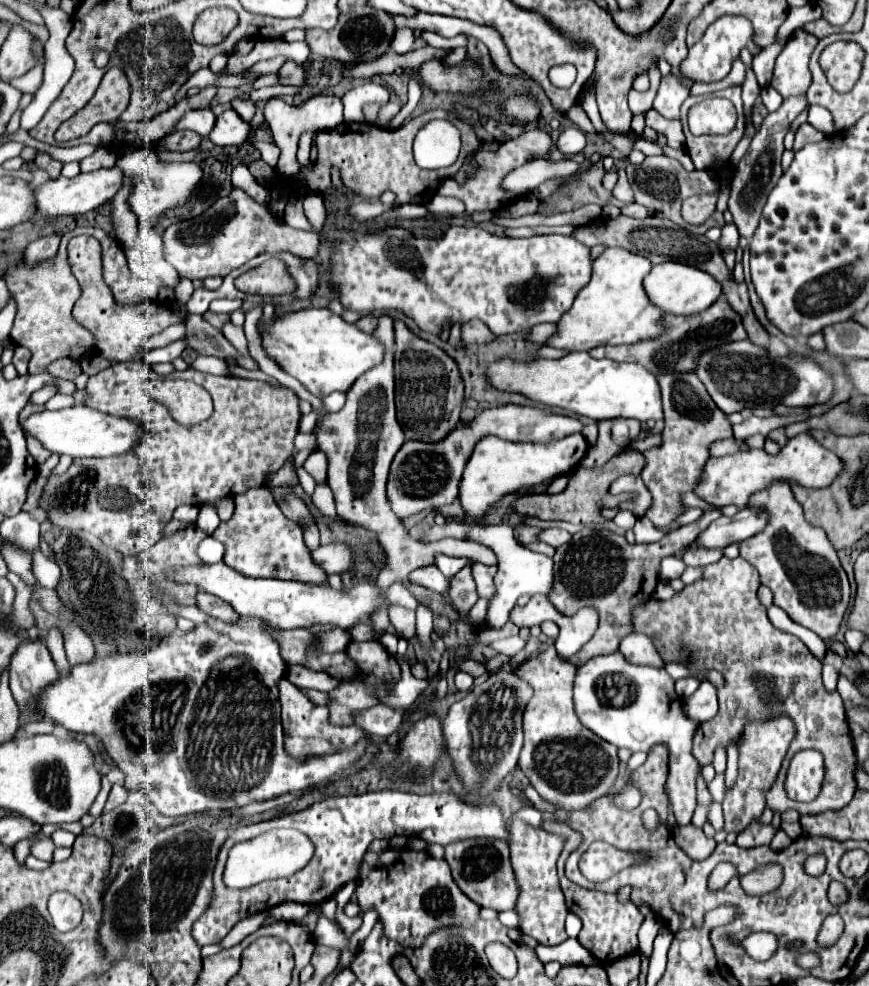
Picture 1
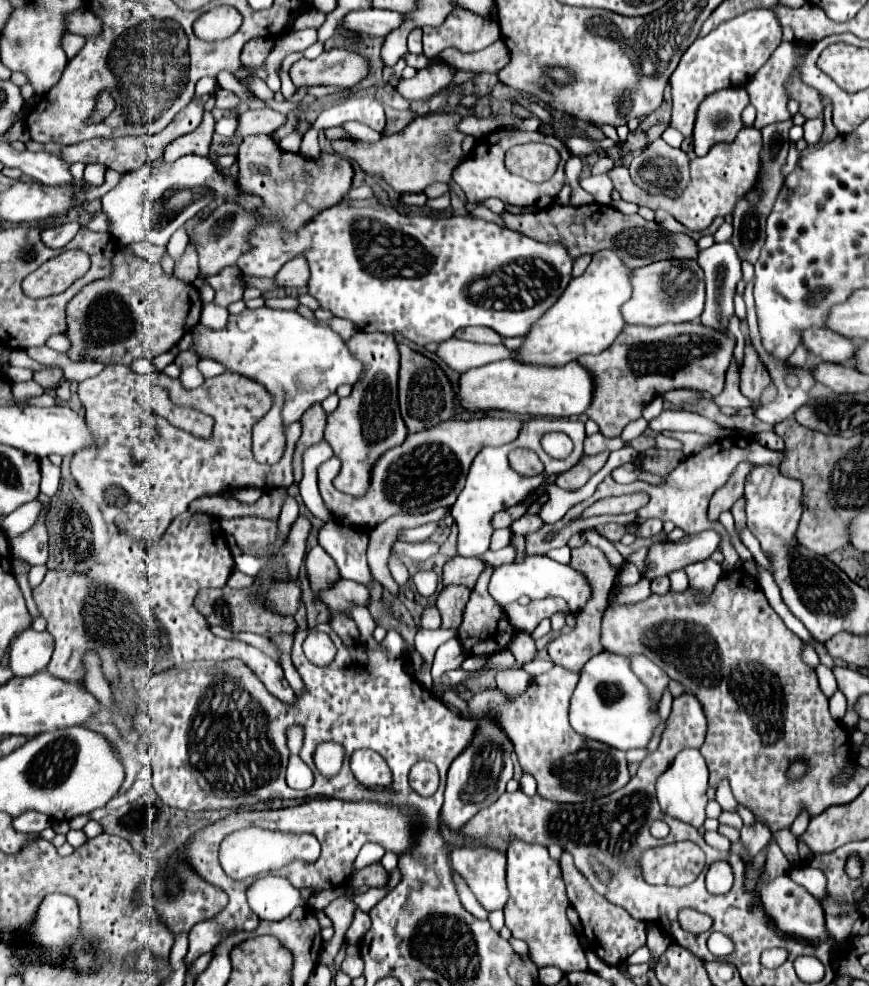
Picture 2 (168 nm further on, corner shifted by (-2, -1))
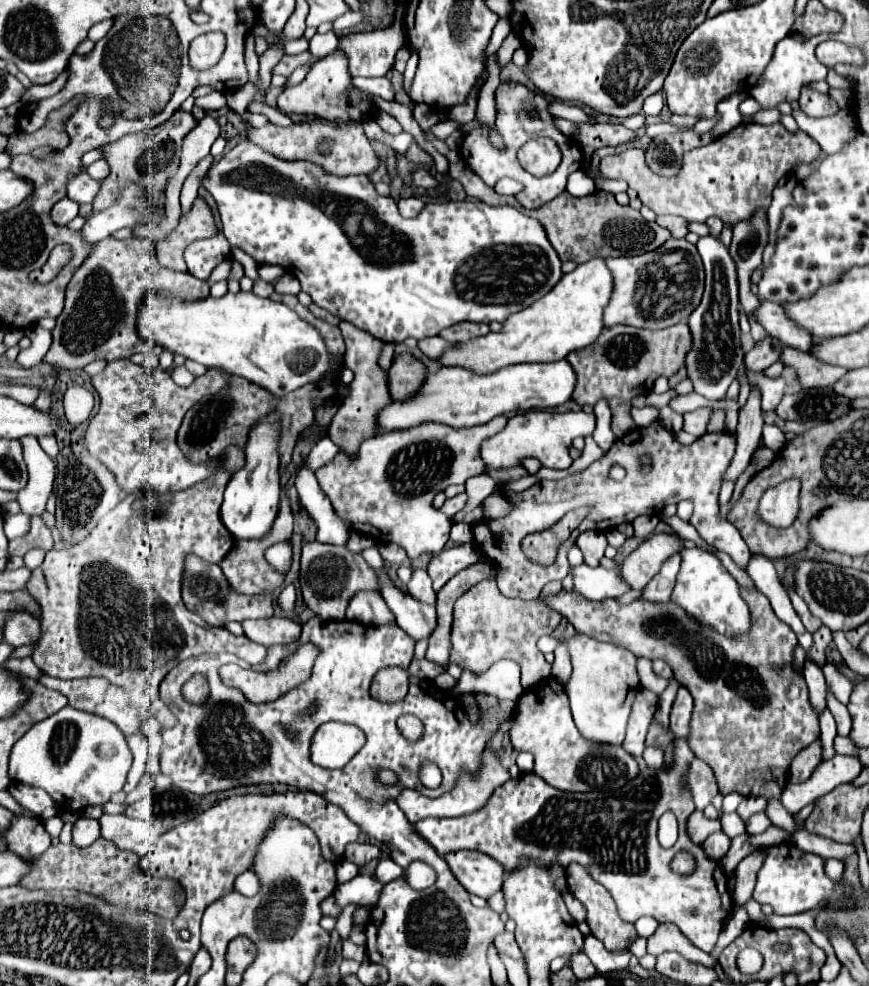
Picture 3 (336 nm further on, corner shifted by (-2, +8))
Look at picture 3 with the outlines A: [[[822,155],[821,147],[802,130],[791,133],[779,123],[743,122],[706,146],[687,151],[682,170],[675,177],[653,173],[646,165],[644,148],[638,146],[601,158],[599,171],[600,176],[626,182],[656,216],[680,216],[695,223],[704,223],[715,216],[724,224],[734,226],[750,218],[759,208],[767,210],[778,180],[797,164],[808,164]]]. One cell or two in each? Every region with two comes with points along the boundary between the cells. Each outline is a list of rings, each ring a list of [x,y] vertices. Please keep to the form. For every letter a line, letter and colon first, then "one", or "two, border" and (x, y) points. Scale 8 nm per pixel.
A: one

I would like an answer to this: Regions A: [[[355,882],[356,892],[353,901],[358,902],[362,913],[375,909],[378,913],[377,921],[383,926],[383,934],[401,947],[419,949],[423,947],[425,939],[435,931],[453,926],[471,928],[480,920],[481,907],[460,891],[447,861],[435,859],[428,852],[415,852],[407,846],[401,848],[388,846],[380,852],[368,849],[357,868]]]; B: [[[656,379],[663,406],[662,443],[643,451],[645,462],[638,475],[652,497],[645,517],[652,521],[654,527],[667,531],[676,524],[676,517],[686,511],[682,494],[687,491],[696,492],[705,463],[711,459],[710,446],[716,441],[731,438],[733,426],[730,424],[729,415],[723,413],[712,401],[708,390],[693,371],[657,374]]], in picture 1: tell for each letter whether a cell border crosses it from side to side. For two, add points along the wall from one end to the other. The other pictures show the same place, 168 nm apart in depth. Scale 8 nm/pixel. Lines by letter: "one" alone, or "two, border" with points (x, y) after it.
A: one
B: one

